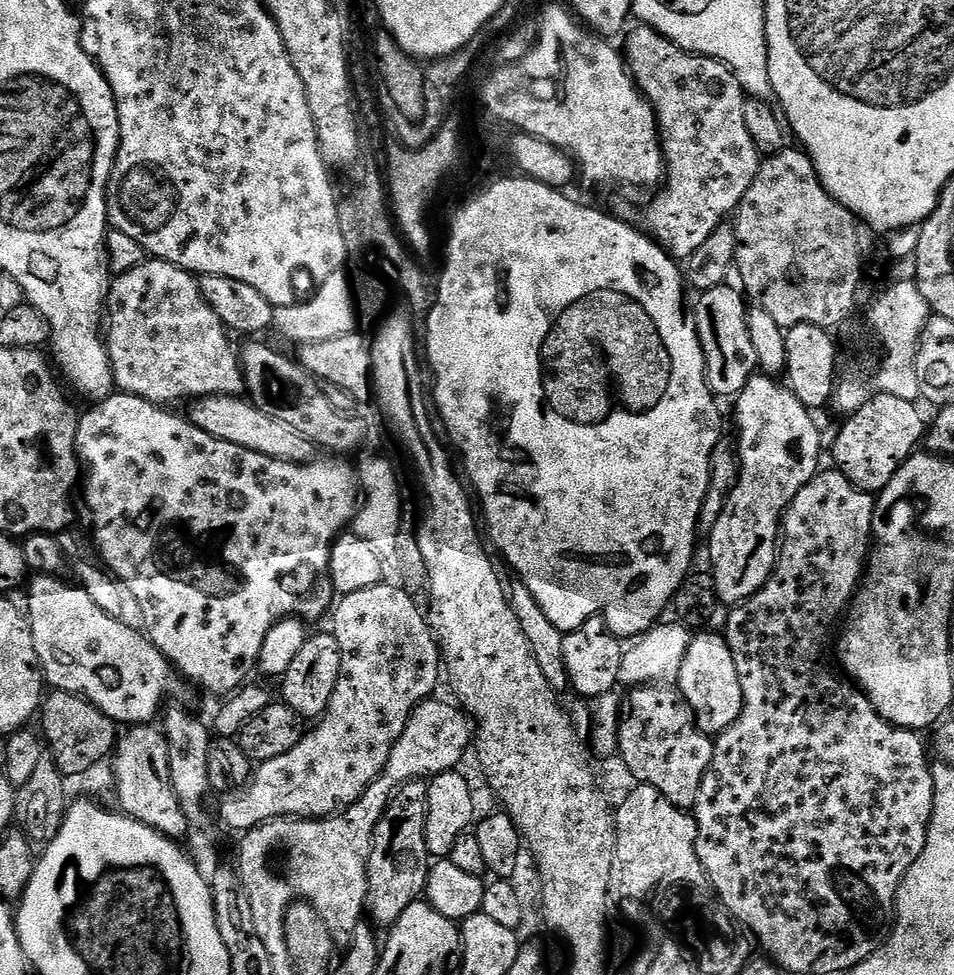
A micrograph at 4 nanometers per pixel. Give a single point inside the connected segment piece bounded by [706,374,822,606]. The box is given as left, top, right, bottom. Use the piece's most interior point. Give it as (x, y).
(779, 442)

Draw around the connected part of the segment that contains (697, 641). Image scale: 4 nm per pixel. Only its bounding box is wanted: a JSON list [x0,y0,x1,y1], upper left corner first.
[678,631,742,738]

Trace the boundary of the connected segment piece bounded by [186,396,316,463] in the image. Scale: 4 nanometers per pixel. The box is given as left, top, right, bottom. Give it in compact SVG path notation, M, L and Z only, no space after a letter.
M201 396L193 399L191 404L192 409L186 412L187 419L198 426L198 430L206 430L206 434L214 438L234 442L234 446L242 446L246 450L254 450L258 454L266 454L279 460L307 463L315 457L314 444L285 424L275 422L270 414L262 414L262 410L240 396Z

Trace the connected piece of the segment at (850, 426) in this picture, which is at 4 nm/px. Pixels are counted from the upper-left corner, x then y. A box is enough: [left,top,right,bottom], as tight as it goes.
[832,392,926,493]

